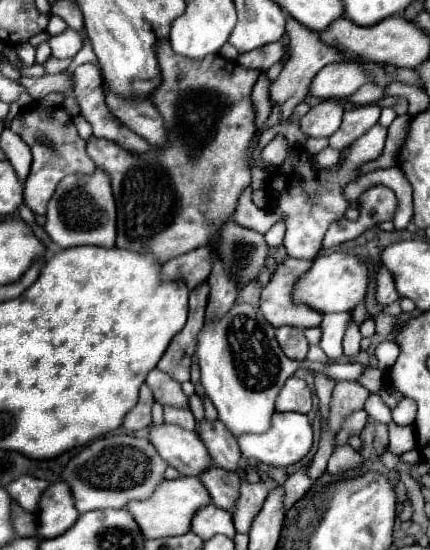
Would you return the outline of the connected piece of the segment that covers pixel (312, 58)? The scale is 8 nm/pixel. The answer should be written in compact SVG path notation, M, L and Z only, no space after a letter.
M287 16L287 34L289 34L289 50L287 50L287 60L283 64L283 70L279 74L279 78L271 84L271 98L281 106L283 110L283 118L281 120L287 120L293 112L293 108L303 102L305 94L309 92L309 86L315 78L315 74L331 64L331 62L341 62L343 60L343 54L339 54L335 48L329 48L325 44L321 44L319 40L319 34L317 32L311 32L309 28L301 26L299 22L295 22L293 18Z

